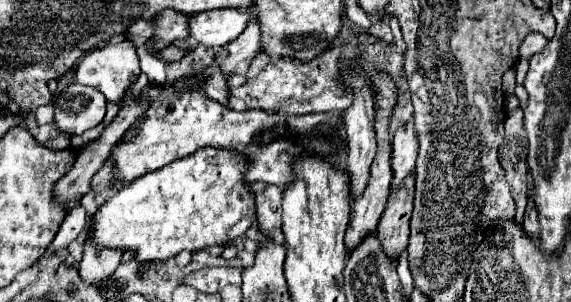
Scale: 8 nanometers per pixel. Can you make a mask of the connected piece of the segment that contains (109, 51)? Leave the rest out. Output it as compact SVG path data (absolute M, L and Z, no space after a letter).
M127 38L121 44L109 42L103 48L95 48L91 52L87 52L85 58L77 66L77 82L101 90L109 102L119 102L123 98L123 94L127 92L127 88L137 82L139 74L141 74L141 68L139 68L137 48Z

